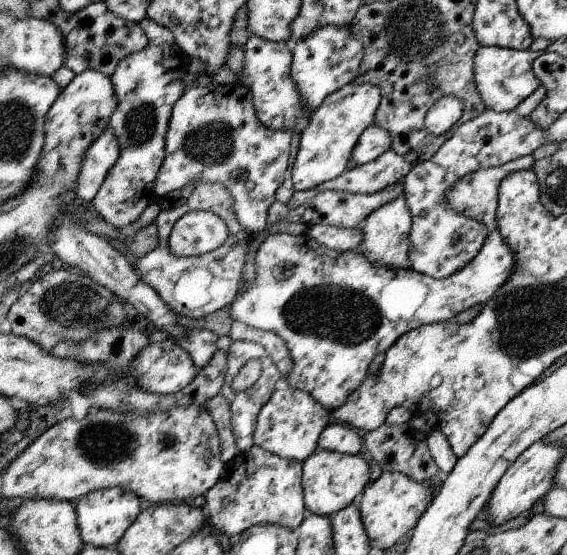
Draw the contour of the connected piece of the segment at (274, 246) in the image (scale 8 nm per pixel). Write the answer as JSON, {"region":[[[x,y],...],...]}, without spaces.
{"region":[[[530,155],[501,166],[481,169],[462,176],[449,189],[447,204],[455,212],[482,222],[490,229],[490,237],[478,257],[466,264],[460,272],[447,278],[433,278],[412,269],[388,269],[375,266],[360,252],[342,252],[323,246],[315,237],[310,237],[308,230],[303,233],[270,233],[261,242],[256,253],[256,279],[250,283],[248,290],[230,303],[231,316],[234,320],[246,322],[254,328],[282,336],[293,356],[293,368],[287,373],[285,386],[308,392],[327,410],[335,410],[360,388],[368,373],[370,361],[378,353],[388,352],[394,341],[423,325],[448,322],[458,312],[473,305],[485,304],[494,297],[506,280],[509,281],[516,258],[497,229],[498,196],[501,183],[509,173],[530,170],[534,163],[536,161]]]}

